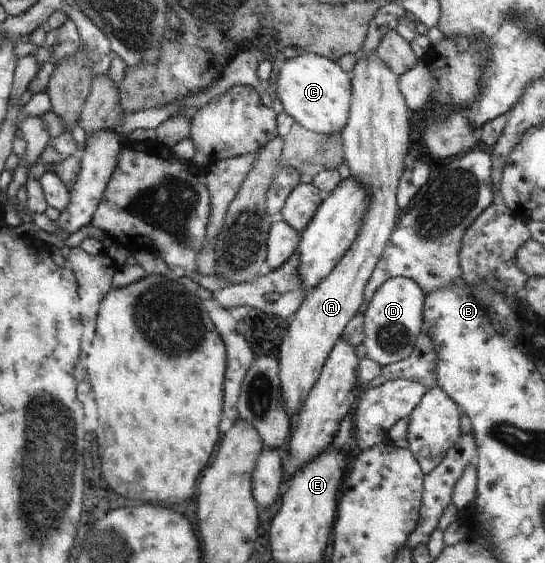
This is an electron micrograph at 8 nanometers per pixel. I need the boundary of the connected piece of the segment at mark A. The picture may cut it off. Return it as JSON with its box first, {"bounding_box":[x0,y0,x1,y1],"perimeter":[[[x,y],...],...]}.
{"bounding_box":[279,51,414,422],"perimeter":[[[375,51],[357,55],[351,75],[352,103],[348,116],[348,123],[341,131],[343,141],[343,159],[350,169],[351,177],[356,177],[366,189],[370,197],[368,213],[364,213],[364,221],[360,227],[358,237],[352,243],[352,247],[340,259],[340,263],[324,278],[312,291],[306,294],[302,305],[288,320],[285,336],[280,344],[279,378],[282,389],[282,401],[288,415],[288,421],[293,422],[294,417],[300,413],[300,407],[304,405],[304,399],[308,397],[310,389],[316,385],[328,354],[332,351],[336,341],[341,337],[342,331],[348,321],[358,314],[358,309],[364,301],[364,288],[370,279],[386,243],[392,235],[397,217],[400,215],[397,205],[397,191],[404,169],[404,159],[413,150],[412,119],[414,112],[406,105],[402,91],[398,85],[398,76],[392,73],[387,65],[376,57]]]}

